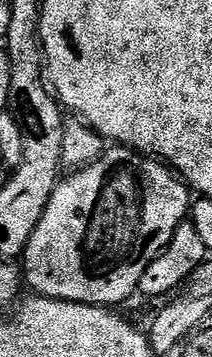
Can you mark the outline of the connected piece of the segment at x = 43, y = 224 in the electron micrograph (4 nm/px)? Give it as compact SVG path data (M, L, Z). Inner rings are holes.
M110 146L102 153L96 162L92 162L87 168L79 168L69 173L70 177L59 179L58 185L54 187L52 198L32 234L32 238L26 244L26 250L20 257L20 267L24 273L24 284L31 293L39 296L47 296L53 300L67 300L68 302L80 302L81 304L101 304L103 306L118 306L129 298L133 292L139 291L144 270L163 252L172 242L176 230L187 219L192 208L192 192L185 180L170 167L169 164L145 152L139 152L125 146Z

